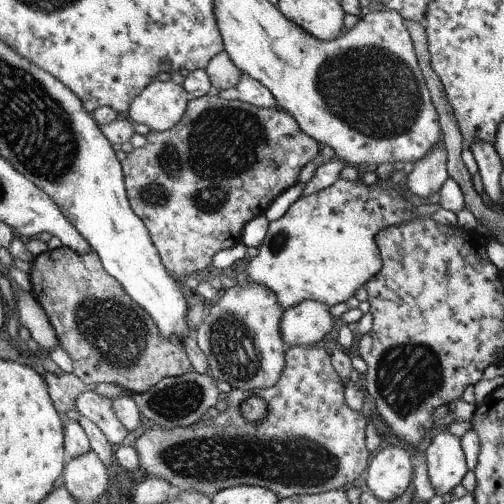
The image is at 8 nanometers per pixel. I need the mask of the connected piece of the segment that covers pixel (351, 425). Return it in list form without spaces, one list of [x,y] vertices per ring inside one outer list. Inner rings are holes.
[[[314,346],[307,347],[290,347],[287,353],[287,367],[283,369],[283,376],[274,387],[269,387],[263,390],[257,389],[256,391],[242,391],[239,389],[232,389],[228,384],[219,384],[221,391],[221,399],[225,401],[225,394],[229,404],[231,403],[231,409],[224,412],[217,419],[207,419],[204,421],[198,421],[196,424],[189,427],[174,427],[171,429],[152,428],[147,429],[144,434],[134,442],[134,450],[137,456],[137,464],[140,462],[140,467],[144,468],[144,472],[148,476],[160,476],[164,478],[166,482],[170,482],[174,491],[180,492],[202,492],[208,494],[217,495],[220,491],[226,488],[234,487],[235,485],[257,485],[263,488],[271,489],[279,500],[283,500],[288,496],[293,495],[312,495],[317,493],[329,492],[337,489],[344,489],[346,484],[352,485],[352,480],[356,480],[364,470],[368,467],[368,450],[366,450],[366,444],[364,444],[364,430],[366,430],[366,420],[362,414],[358,414],[358,411],[352,411],[345,404],[345,386],[342,380],[339,378],[339,374],[335,372],[334,366],[331,364],[331,356],[324,348],[314,348]],[[249,397],[261,397],[267,405],[267,416],[257,423],[249,422],[243,418],[240,406]]]

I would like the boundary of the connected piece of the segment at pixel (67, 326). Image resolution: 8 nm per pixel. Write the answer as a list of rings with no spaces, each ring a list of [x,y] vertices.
[[[62,247],[37,256],[29,273],[31,293],[44,308],[62,348],[69,352],[75,373],[86,384],[118,384],[128,394],[143,393],[166,377],[194,371],[178,338],[166,340],[152,316],[103,267],[92,249],[80,254]]]

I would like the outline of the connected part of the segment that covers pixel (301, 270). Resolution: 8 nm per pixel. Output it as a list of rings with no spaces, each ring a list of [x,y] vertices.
[[[397,167],[389,179],[378,180],[379,184],[376,182],[371,186],[362,180],[350,182],[337,179],[321,192],[298,198],[280,219],[269,222],[266,239],[258,247],[258,256],[251,258],[246,268],[248,282],[263,285],[275,293],[276,301],[283,310],[310,300],[328,307],[334,307],[338,302],[346,303],[358,288],[365,286],[383,269],[383,258],[378,246],[379,233],[391,225],[400,225],[418,216],[411,211],[414,206],[406,202],[398,190],[388,188],[388,184],[407,188],[407,172],[405,167]]]

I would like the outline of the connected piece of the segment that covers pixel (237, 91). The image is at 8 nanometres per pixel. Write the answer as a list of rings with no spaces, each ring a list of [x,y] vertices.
[[[245,73],[241,74],[234,88],[224,90],[219,96],[228,101],[241,101],[256,107],[278,108],[271,90]]]

